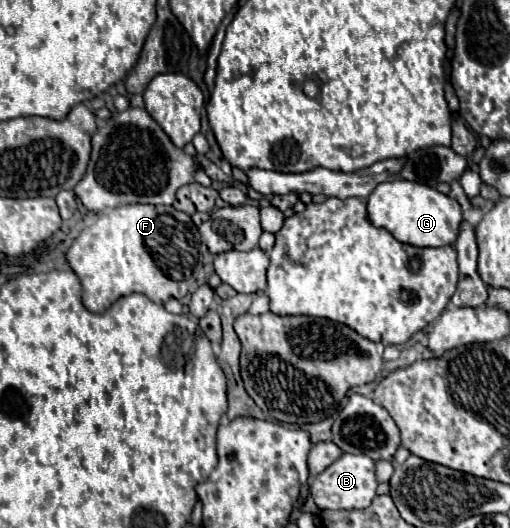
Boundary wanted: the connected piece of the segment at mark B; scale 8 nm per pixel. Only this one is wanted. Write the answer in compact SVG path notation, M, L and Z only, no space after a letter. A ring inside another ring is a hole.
M344 453L338 461L326 467L310 485L310 493L318 509L364 509L376 497L376 473L374 461L366 455L348 455Z

